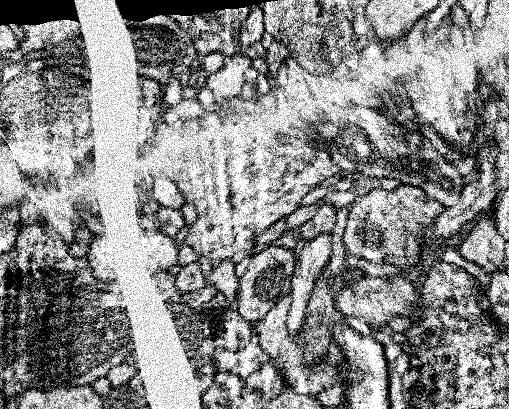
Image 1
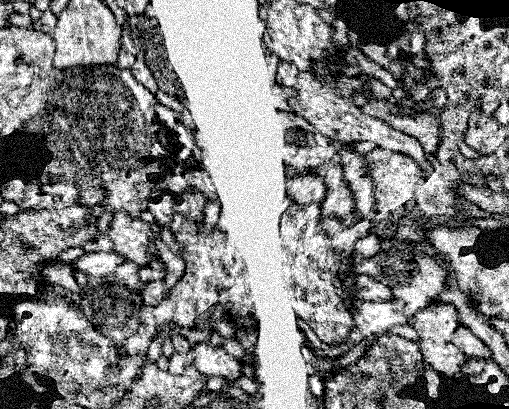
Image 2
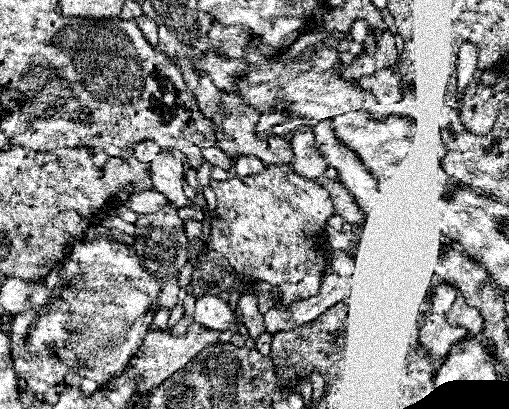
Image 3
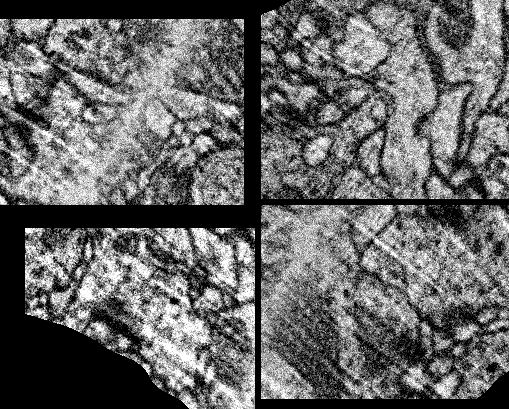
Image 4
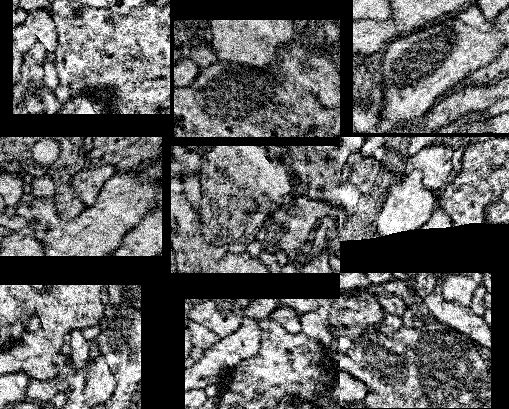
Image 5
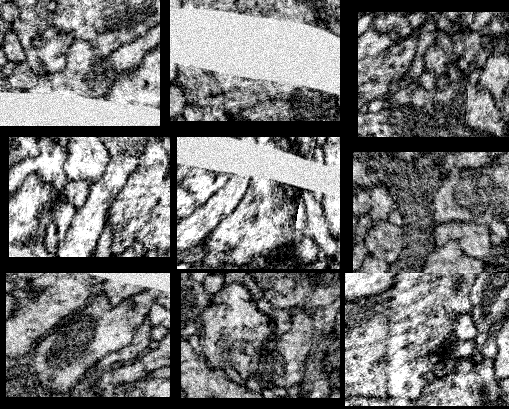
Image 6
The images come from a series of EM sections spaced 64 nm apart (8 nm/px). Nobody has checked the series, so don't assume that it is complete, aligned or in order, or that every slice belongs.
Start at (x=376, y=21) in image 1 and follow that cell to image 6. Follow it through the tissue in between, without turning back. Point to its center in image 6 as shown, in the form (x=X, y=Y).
(x=450, y=272)

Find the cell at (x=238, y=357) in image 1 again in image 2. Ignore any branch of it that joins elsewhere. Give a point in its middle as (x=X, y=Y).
(x=278, y=96)

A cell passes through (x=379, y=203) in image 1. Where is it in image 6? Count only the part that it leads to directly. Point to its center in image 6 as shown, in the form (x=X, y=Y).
(x=134, y=95)

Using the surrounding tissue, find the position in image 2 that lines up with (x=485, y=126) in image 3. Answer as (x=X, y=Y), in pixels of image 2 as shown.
(x=489, y=150)

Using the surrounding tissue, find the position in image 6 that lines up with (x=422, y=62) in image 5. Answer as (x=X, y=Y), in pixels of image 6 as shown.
(x=65, y=352)

